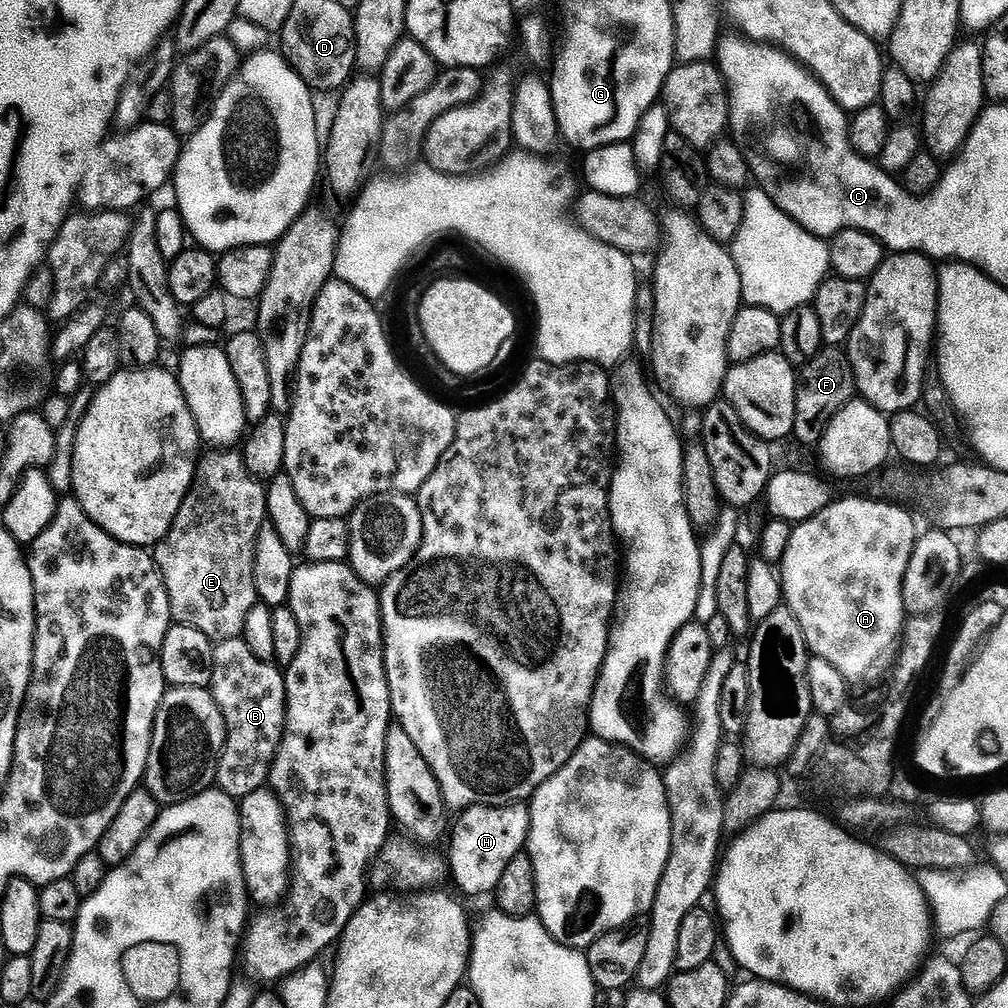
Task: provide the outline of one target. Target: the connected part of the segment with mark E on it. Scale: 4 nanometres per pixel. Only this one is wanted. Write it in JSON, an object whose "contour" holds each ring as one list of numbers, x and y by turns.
{"contour":[[208,450,199,457,190,490,170,530,154,548,156,568,170,598,175,623,194,626,210,638,236,638,243,633,250,610,258,604,252,571,258,530,265,527,268,515,267,497,265,485,246,470,239,451]]}

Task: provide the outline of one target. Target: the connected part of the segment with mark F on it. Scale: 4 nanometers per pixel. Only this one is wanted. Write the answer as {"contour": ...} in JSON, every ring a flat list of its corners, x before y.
{"contour":[[828,346,817,353,798,372,794,426,792,427,795,443,819,445,828,423,854,399,857,392,856,375,852,373,852,363,839,347]]}

